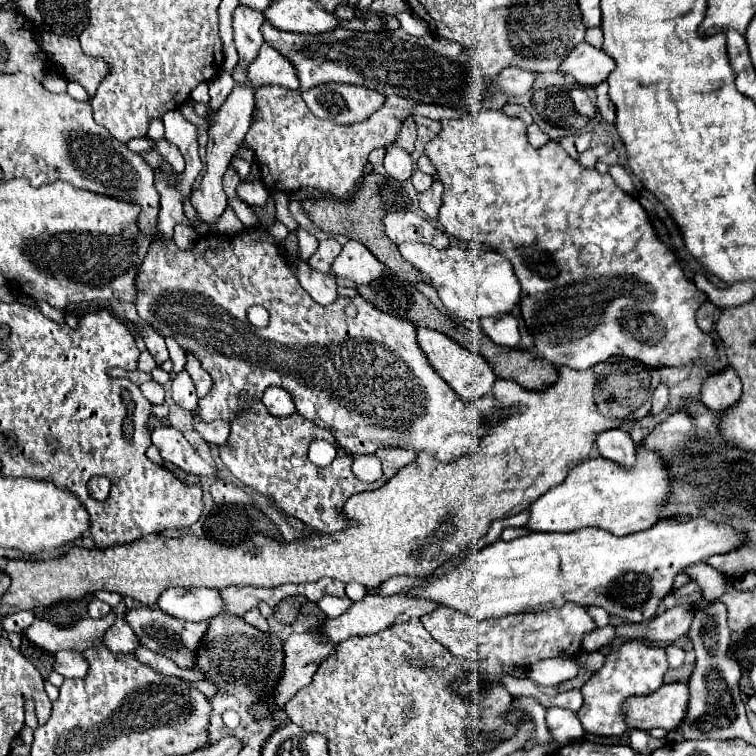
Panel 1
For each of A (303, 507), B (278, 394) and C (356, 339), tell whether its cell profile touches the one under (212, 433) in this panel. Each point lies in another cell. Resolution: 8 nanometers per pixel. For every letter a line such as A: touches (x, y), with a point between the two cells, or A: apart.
A: touches (228, 435)
B: apart
C: touches (211, 420)

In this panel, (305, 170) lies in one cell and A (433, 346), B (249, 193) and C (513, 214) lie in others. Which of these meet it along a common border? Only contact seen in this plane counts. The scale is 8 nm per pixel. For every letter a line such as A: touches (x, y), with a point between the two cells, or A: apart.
A: apart
B: touches (264, 186)
C: touches (453, 118)

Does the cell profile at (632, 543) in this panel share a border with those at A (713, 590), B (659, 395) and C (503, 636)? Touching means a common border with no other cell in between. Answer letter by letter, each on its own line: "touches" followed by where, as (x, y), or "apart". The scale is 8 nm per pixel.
A: touches (692, 564)
B: apart
C: touches (510, 613)

